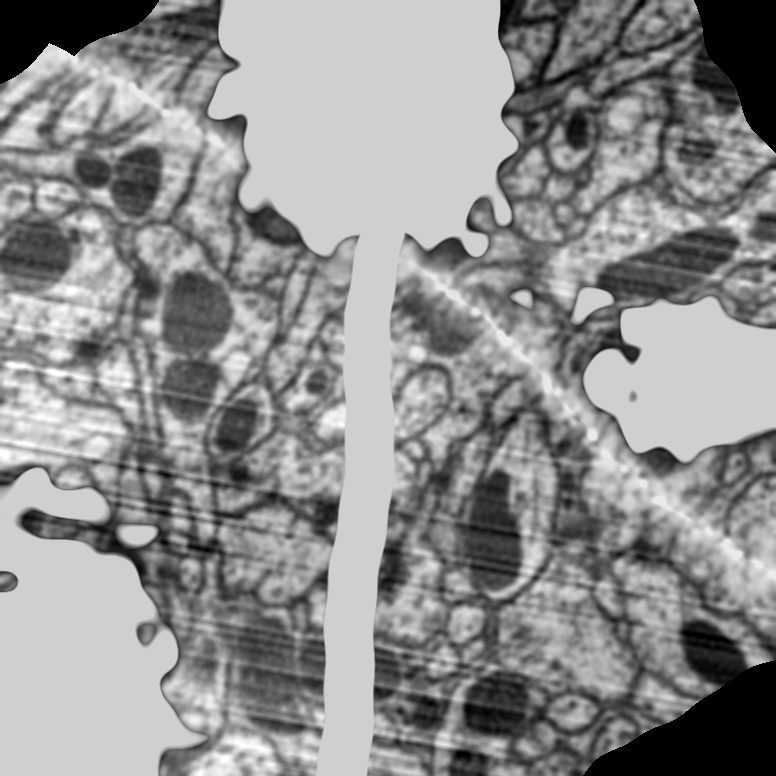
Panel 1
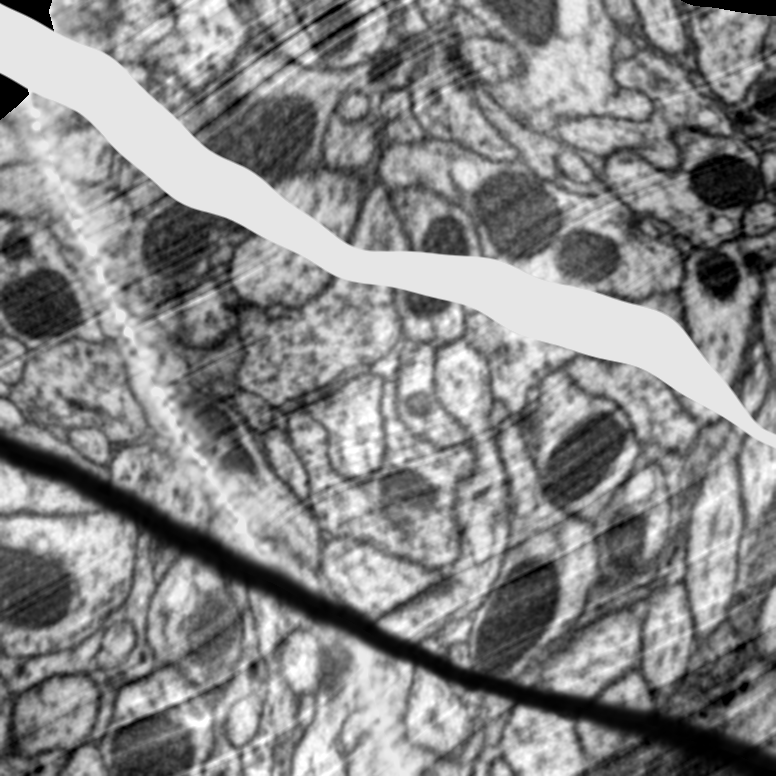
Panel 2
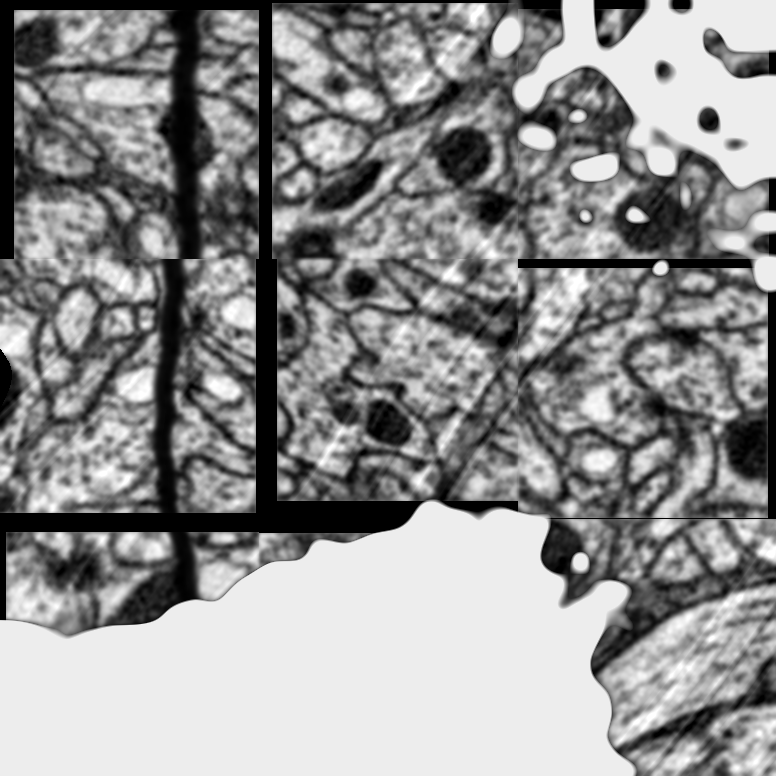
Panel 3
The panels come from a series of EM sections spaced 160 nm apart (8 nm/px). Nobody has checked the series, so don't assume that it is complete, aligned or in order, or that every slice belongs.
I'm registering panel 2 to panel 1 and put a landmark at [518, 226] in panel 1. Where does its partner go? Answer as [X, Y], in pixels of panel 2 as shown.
[432, 632]

